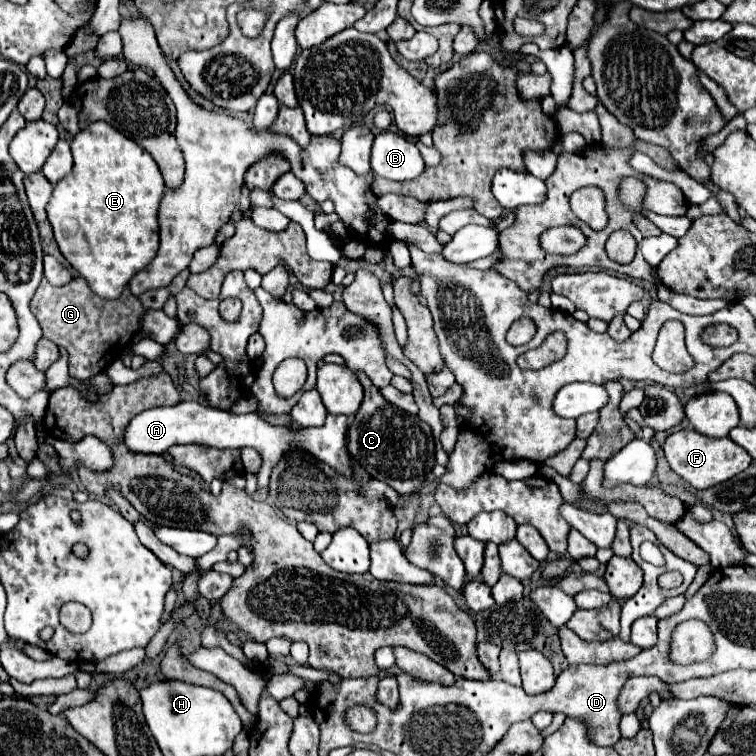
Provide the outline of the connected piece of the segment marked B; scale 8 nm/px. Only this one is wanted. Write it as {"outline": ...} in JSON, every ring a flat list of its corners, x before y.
{"outline":[[382,131,372,147,372,171,390,181,408,181,424,171,424,161,410,139]]}

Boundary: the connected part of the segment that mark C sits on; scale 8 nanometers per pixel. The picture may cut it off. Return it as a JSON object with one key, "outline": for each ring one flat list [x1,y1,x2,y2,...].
{"outline":[[362,371,358,373,358,379,364,387,364,401,348,429,348,451,374,479,390,485,400,495,410,495,430,477,436,463,430,425,422,423,418,415,410,415,388,403,380,389,374,387,374,383]]}

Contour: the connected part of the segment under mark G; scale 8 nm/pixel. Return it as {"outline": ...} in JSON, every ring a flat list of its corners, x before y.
{"outline":[[76,277,62,287,54,287,42,279,32,297,30,309,42,327,42,337,66,349,70,375,76,379,90,379,92,375,106,371,108,365,112,365,132,343,146,313,140,299,134,297,128,287,118,299,102,299,90,291,82,277]]}

